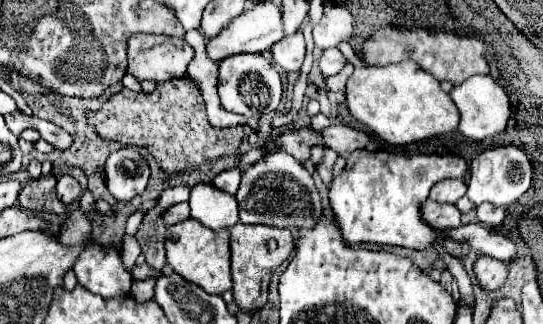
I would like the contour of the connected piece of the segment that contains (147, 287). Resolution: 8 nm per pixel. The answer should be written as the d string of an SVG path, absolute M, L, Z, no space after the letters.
M150 278L150 280L134 280L130 294L132 294L134 300L146 302L146 300L154 298L154 286L156 286L154 278Z

